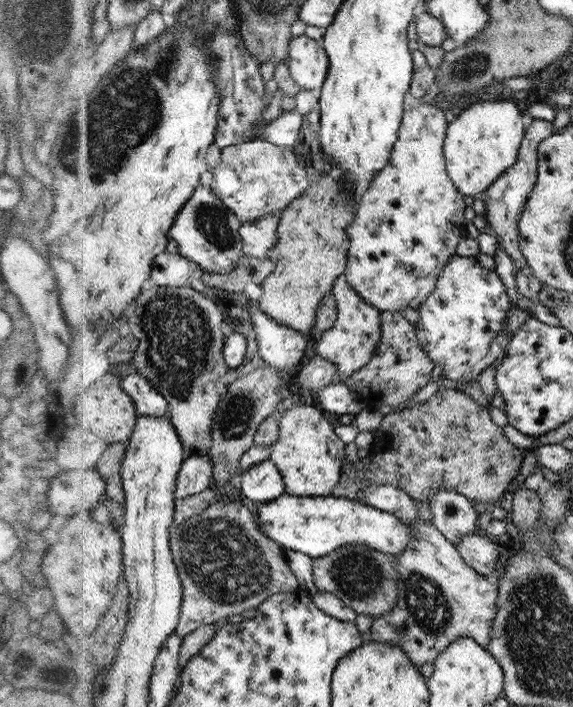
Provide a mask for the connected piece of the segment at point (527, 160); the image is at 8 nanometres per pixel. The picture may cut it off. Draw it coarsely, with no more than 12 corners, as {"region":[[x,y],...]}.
{"region":[[553,122],[526,128],[517,164],[482,196],[516,272],[527,266],[520,220]]}

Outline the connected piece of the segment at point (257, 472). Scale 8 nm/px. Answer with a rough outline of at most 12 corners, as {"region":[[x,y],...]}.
{"region":[[271,458],[246,470],[241,492],[256,502],[287,493]]}

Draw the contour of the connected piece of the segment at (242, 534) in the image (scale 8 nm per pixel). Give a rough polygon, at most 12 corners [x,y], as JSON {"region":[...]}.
{"region":[[241,502],[172,535],[185,640],[301,591]]}

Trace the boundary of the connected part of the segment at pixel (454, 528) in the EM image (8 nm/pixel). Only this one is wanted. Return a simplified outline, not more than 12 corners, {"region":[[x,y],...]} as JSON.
{"region":[[442,489],[427,505],[431,523],[455,545],[480,533],[480,513],[464,493]]}

